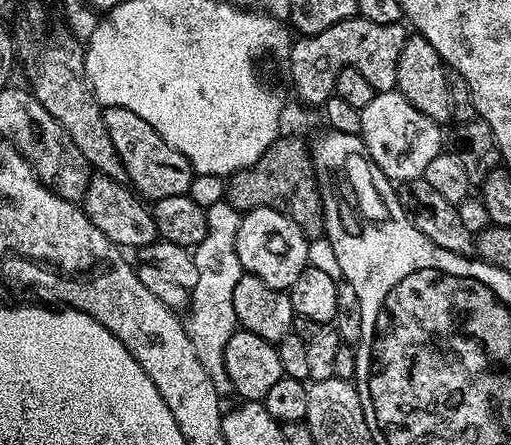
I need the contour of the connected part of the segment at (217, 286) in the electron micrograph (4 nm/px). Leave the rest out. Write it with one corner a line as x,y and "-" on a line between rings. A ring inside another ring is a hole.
221,200
216,202
216,206
206,209
206,218
208,230
204,240
193,249
198,277
196,286
190,289
190,303
184,323
192,350
196,350
196,358
200,358
200,366
204,366
208,378
212,378
218,397
226,398
234,392
232,378
228,378
228,370
224,370
224,346
228,346
228,338
232,338
239,327
236,310
232,310
232,290
236,290
236,282
240,282
244,274
240,258
236,258
236,230
240,230
243,213

